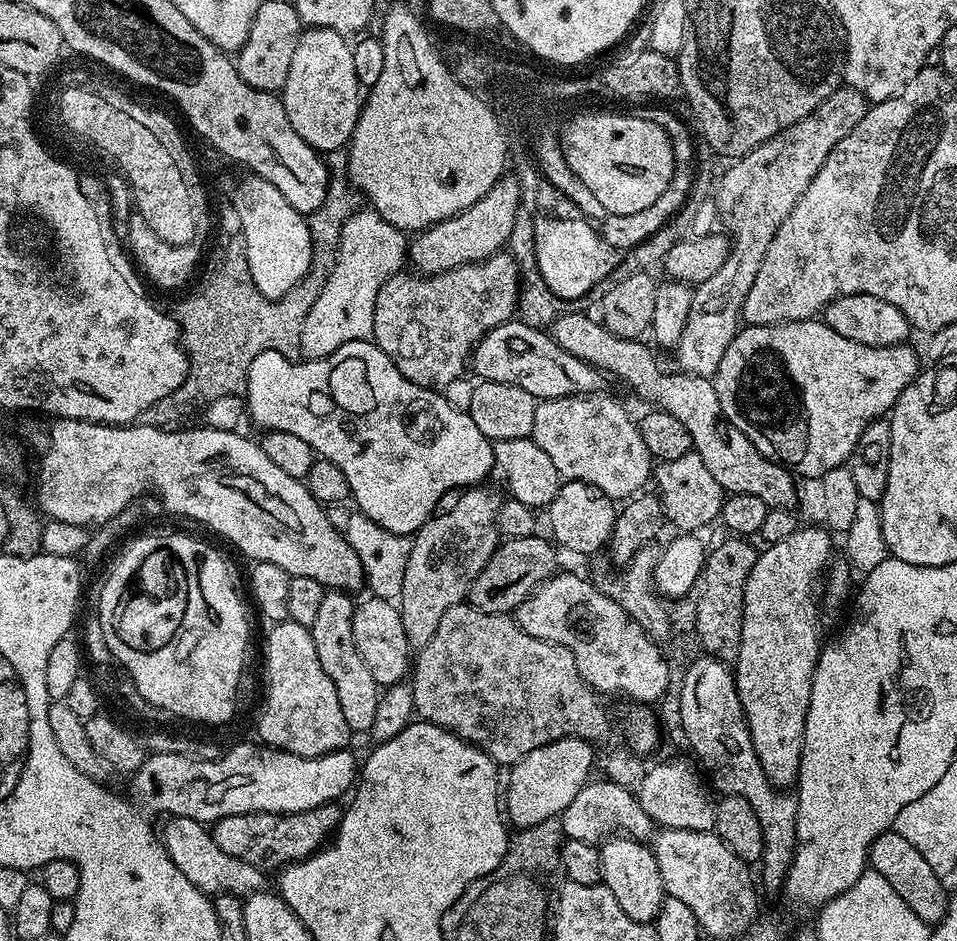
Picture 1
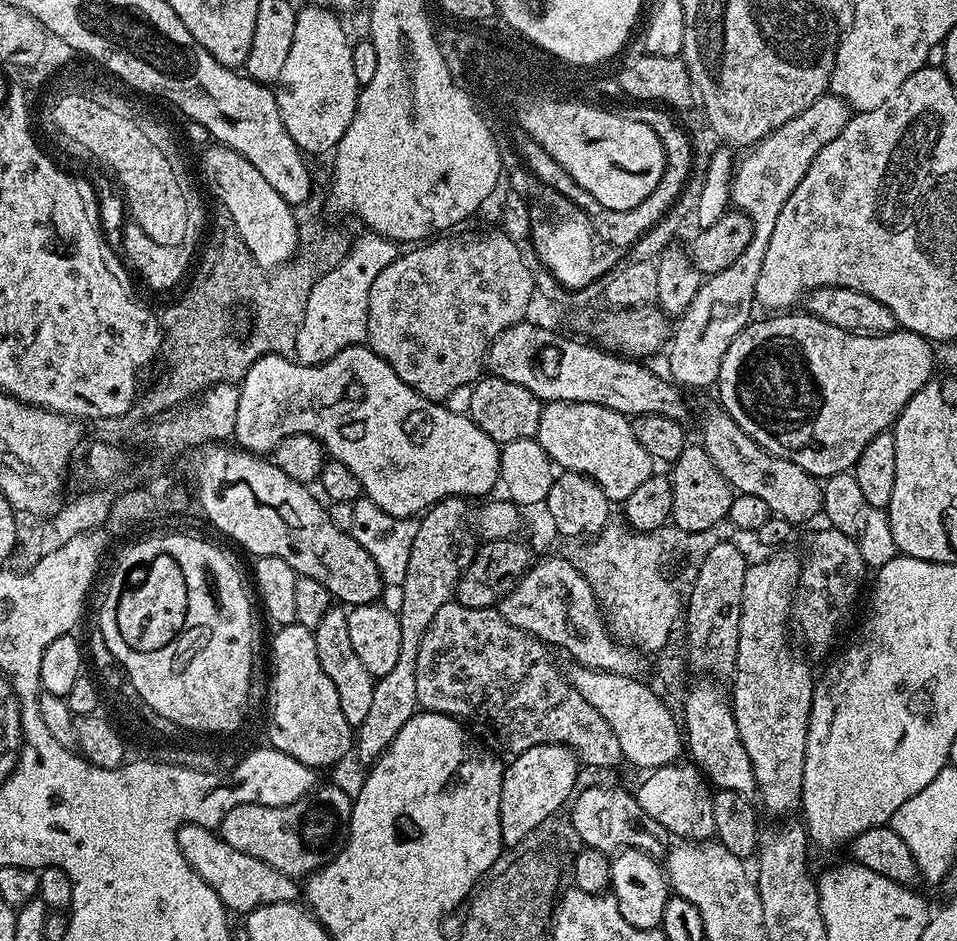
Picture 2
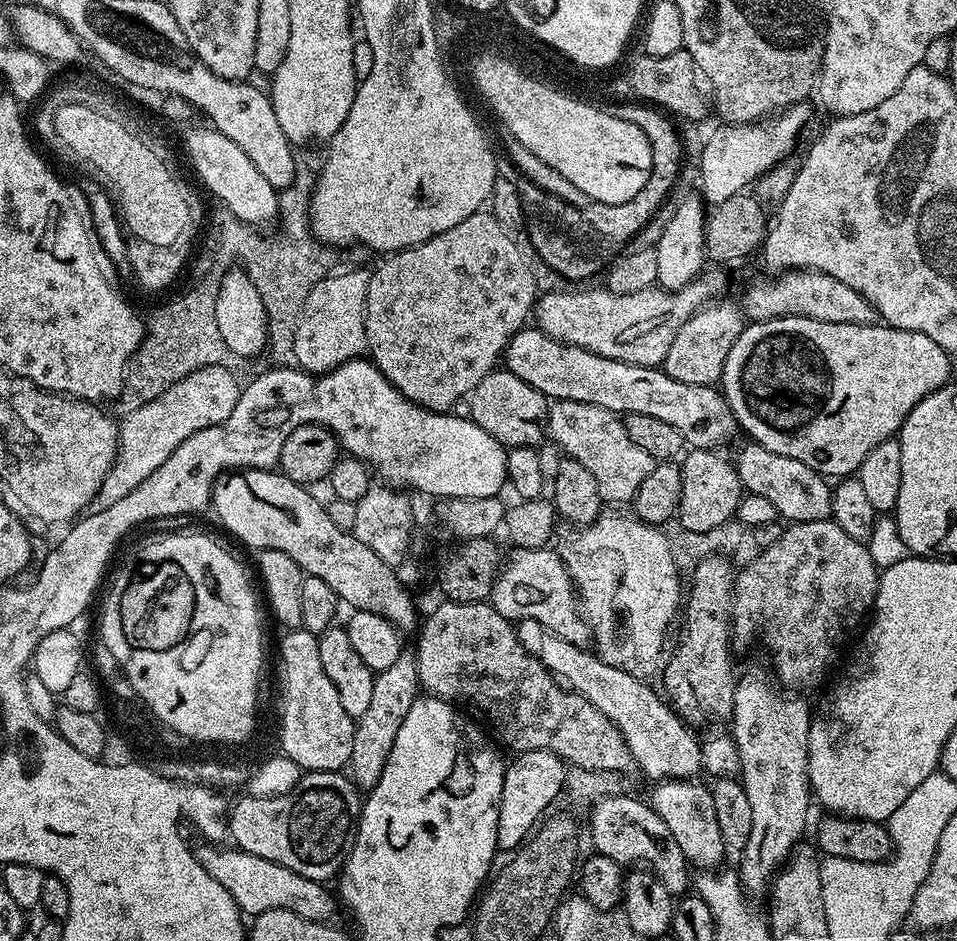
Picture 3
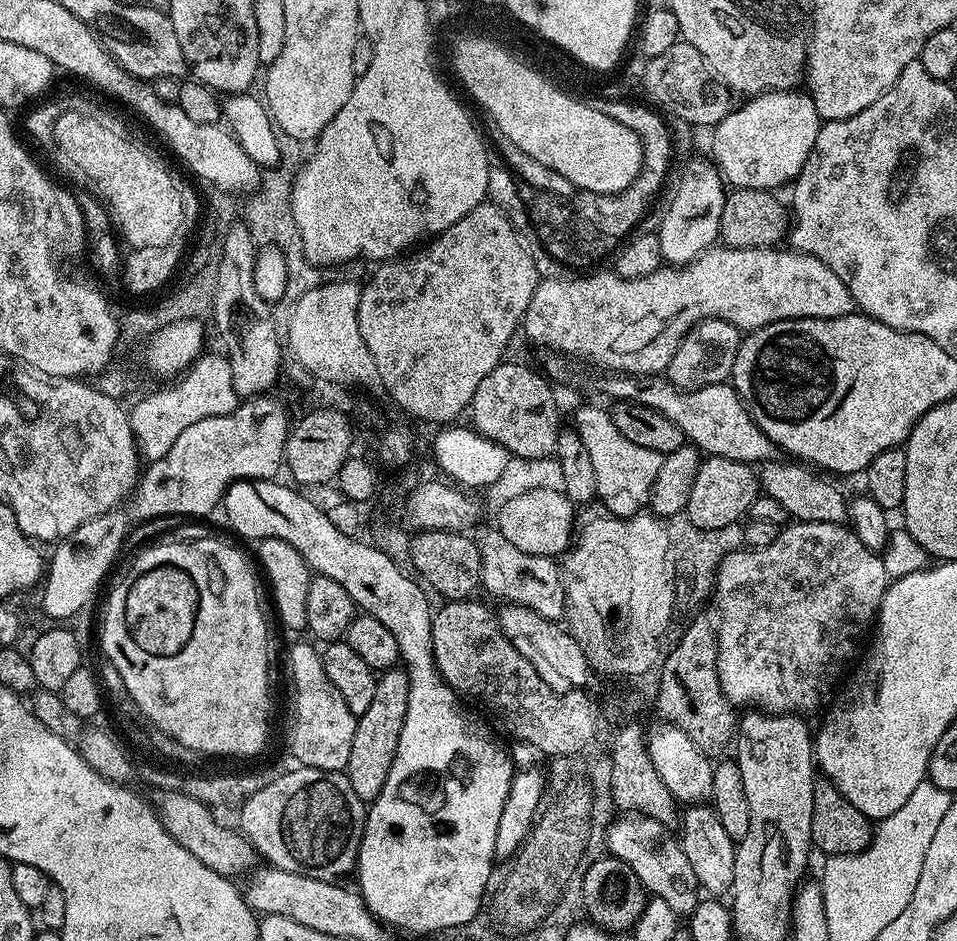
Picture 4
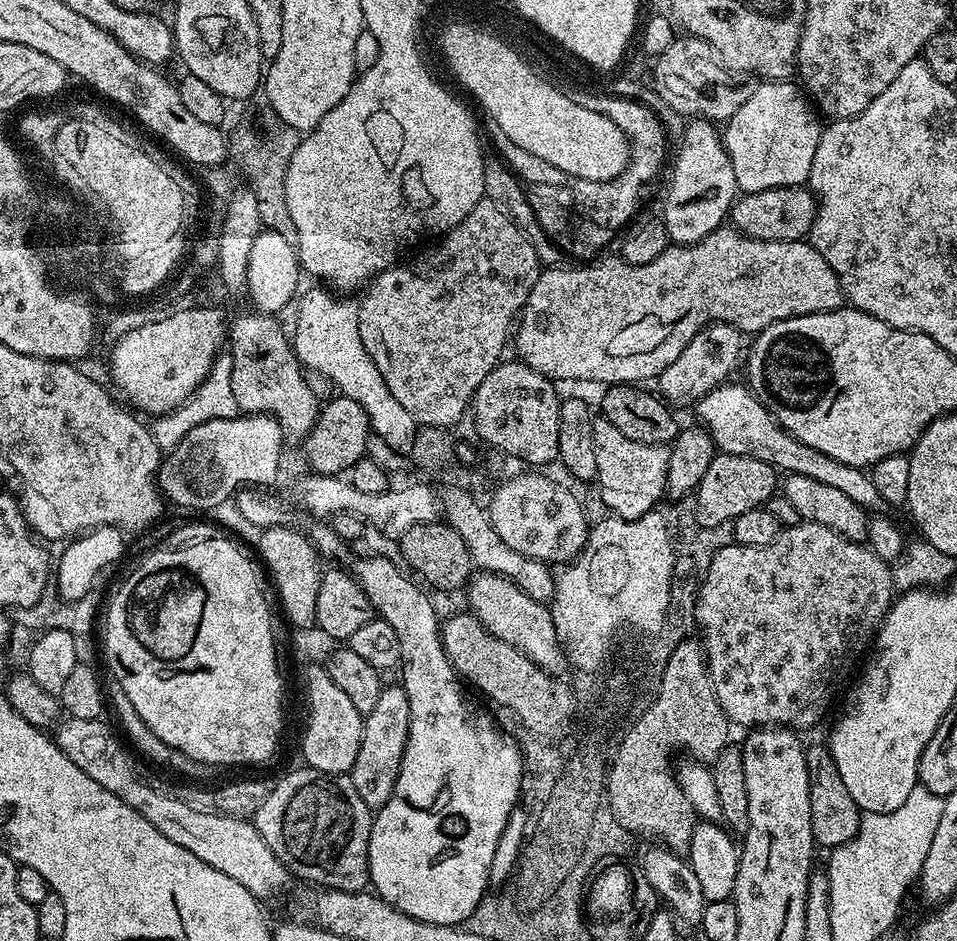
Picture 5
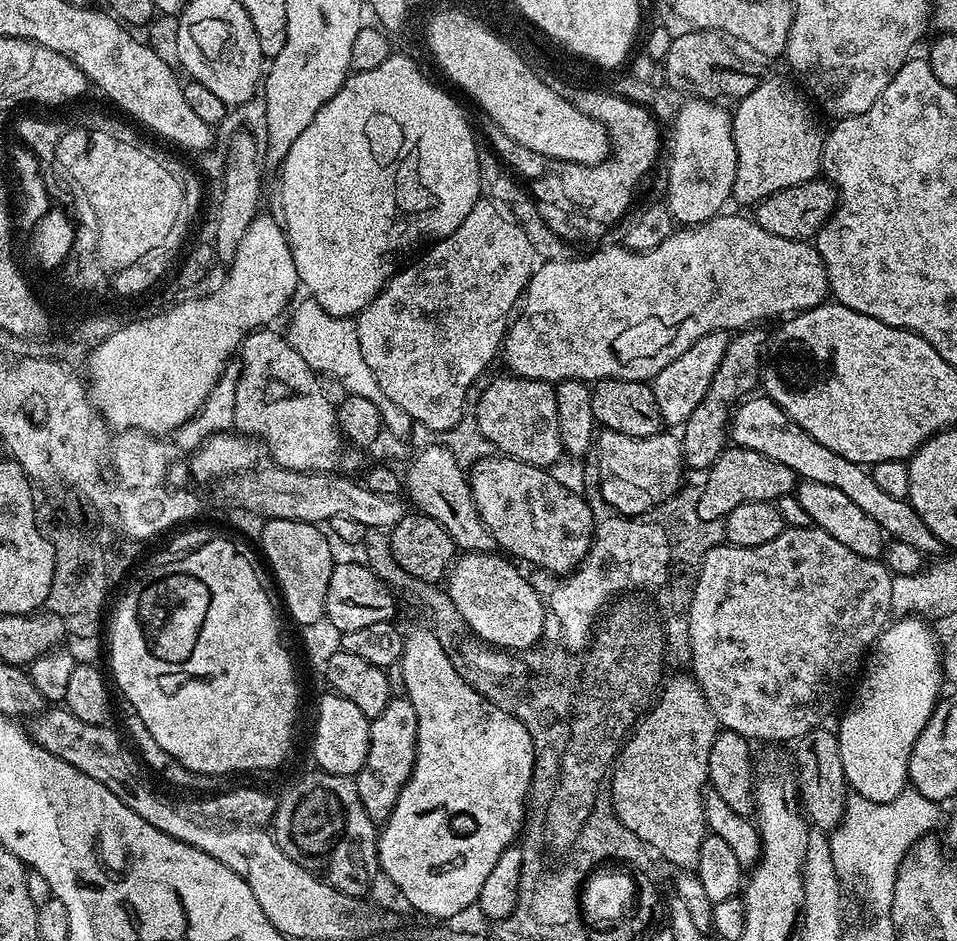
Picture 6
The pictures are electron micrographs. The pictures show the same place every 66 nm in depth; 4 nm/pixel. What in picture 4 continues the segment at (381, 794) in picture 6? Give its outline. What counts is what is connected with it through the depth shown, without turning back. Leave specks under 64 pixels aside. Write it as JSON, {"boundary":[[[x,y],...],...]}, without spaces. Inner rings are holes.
{"boundary":[[[400,666],[381,671],[374,686],[374,702],[370,702],[366,714],[356,718],[354,742],[350,745],[346,769],[350,786],[354,786],[354,794],[358,794],[360,800],[376,800],[382,786],[386,786],[386,774],[390,774],[390,766],[398,750],[398,734],[402,734],[402,722],[406,722],[406,702],[410,702],[408,673]]]}

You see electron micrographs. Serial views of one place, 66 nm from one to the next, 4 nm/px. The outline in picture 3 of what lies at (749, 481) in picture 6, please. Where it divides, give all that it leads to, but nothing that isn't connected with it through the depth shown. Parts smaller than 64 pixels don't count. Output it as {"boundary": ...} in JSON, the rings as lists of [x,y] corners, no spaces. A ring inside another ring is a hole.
{"boundary":[[[692,448],[680,464],[682,498],[678,521],[688,530],[712,531],[714,527],[733,519],[736,507],[740,504],[740,497],[745,495],[735,467],[729,461],[727,464],[720,455],[721,453],[716,450]]]}

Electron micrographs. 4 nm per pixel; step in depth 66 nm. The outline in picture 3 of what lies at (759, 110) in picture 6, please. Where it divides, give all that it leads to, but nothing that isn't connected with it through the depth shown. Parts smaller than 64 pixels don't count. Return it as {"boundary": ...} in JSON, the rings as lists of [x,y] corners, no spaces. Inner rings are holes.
{"boundary":[[[811,103],[791,104],[763,120],[754,124],[721,123],[711,133],[707,133],[705,150],[698,167],[700,188],[703,199],[715,206],[726,202],[726,198],[741,195],[747,186],[755,185],[762,174],[766,174],[777,164],[783,164],[796,148],[796,139],[800,131],[808,124],[812,116]]]}

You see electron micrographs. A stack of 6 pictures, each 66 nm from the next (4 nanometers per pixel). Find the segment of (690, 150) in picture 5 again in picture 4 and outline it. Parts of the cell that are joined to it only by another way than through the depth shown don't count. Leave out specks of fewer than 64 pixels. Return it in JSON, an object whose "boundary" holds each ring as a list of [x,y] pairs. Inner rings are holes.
{"boundary":[[[711,159],[687,161],[680,185],[664,212],[658,227],[662,254],[669,265],[679,266],[696,260],[720,240],[720,219],[726,195],[726,181]]]}

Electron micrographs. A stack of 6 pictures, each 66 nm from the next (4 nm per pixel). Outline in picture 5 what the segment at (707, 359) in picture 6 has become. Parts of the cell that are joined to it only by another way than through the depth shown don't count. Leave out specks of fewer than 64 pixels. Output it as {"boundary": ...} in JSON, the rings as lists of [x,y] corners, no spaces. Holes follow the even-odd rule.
{"boundary":[[[709,324],[704,331],[690,338],[690,342],[686,342],[686,350],[682,350],[682,354],[678,354],[678,358],[674,358],[674,362],[666,366],[666,370],[662,370],[658,377],[659,395],[672,406],[695,405],[696,401],[710,394],[710,390],[725,383],[731,377],[728,375],[735,370],[736,363],[739,360],[741,363],[740,340],[742,334],[732,324]]]}

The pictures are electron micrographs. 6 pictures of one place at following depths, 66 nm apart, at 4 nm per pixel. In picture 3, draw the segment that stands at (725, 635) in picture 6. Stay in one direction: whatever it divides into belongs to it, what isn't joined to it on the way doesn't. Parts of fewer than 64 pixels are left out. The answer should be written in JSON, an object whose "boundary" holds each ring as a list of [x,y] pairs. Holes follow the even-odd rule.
{"boundary":[[[829,518],[818,522],[802,522],[801,524],[792,522],[784,528],[782,538],[774,542],[774,546],[765,548],[755,553],[757,556],[736,572],[736,583],[732,589],[732,642],[737,649],[748,648],[756,639],[761,636],[768,643],[768,652],[772,655],[772,664],[776,667],[774,676],[785,689],[804,690],[800,688],[812,688],[815,684],[820,684],[824,680],[824,675],[832,668],[832,663],[840,656],[840,651],[844,648],[844,643],[848,640],[848,635],[859,626],[865,623],[866,617],[873,611],[876,602],[876,588],[880,585],[880,572],[877,569],[874,558],[870,558],[870,550],[867,543],[862,540],[850,538],[842,526],[838,526]]]}

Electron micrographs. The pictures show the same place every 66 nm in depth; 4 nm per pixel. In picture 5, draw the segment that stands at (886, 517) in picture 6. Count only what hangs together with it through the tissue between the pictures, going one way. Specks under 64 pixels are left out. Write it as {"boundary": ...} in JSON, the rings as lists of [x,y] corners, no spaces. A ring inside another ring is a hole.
{"boundary":[[[732,383],[719,384],[694,405],[696,416],[700,419],[697,421],[712,435],[712,441],[716,443],[720,452],[731,456],[758,458],[784,474],[806,474],[806,478],[814,478],[826,486],[842,490],[842,494],[854,498],[854,502],[858,502],[862,509],[880,510],[885,507],[883,498],[874,487],[871,475],[865,469],[846,466],[844,462],[838,462],[836,458],[830,458],[828,454],[814,450],[812,446],[806,446],[806,442],[798,442],[798,438],[794,438],[777,424],[775,418],[764,408],[762,401],[752,395],[743,383]]]}

